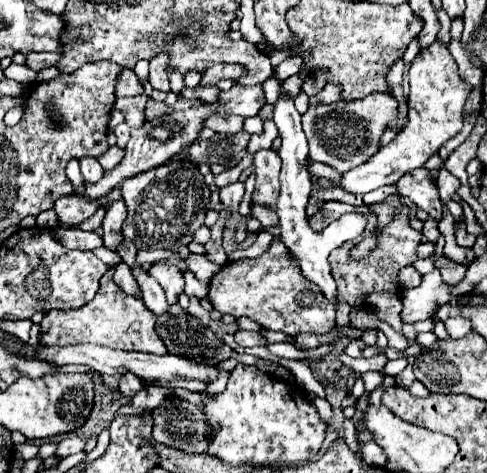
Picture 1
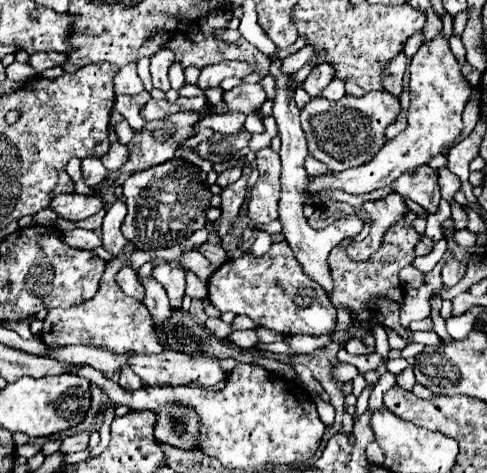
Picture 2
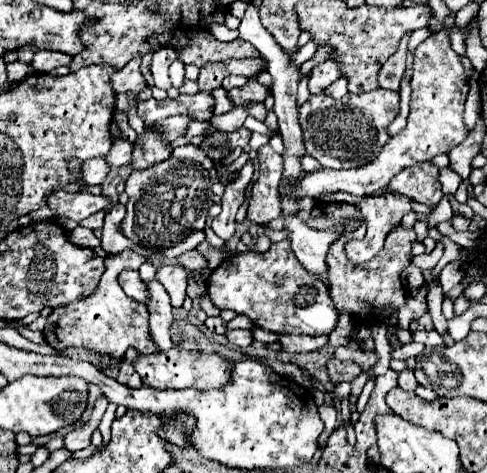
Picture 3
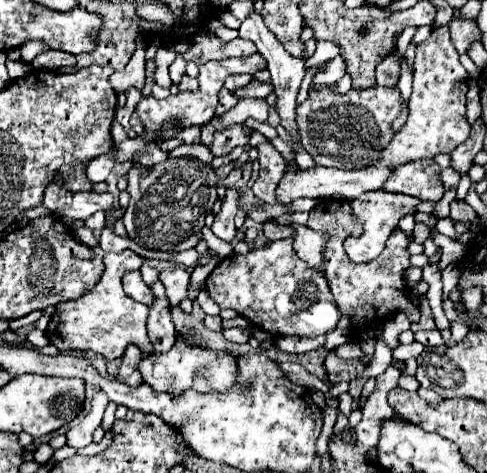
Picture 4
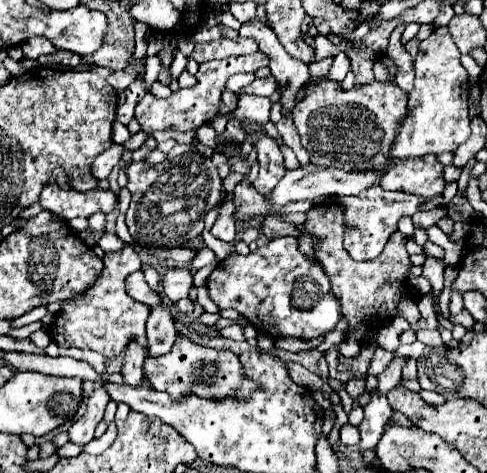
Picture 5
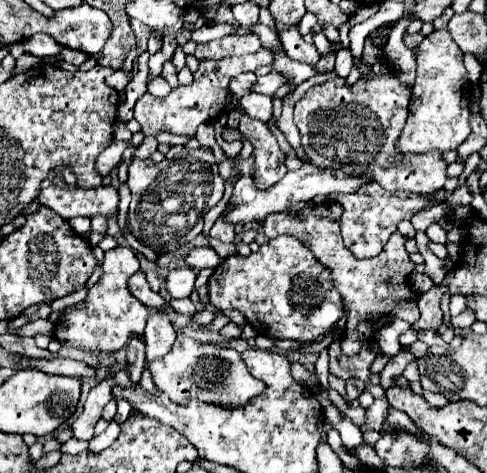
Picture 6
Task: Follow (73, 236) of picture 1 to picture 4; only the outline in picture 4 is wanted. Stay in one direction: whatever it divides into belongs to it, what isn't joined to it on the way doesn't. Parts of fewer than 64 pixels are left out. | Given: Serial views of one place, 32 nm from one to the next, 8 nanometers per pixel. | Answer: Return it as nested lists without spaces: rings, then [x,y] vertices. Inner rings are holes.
[[[80,228],[80,230],[74,230],[74,236],[78,242],[90,246],[90,248],[96,248],[98,246],[98,240],[94,238],[94,232],[90,228]]]

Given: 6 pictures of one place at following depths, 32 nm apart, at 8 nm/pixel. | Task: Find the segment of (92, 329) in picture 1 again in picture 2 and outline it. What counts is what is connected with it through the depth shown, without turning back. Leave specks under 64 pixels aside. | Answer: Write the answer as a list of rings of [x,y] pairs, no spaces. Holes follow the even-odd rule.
[[[202,228],[184,239],[180,244],[170,248],[159,248],[156,250],[136,250],[132,252],[130,258],[120,254],[118,258],[106,262],[106,272],[102,274],[100,288],[92,300],[86,300],[82,304],[74,304],[70,308],[52,308],[48,310],[48,316],[44,318],[44,328],[42,328],[42,342],[48,344],[50,348],[62,348],[62,346],[72,346],[72,344],[88,344],[96,348],[106,348],[114,354],[124,354],[128,350],[138,352],[138,354],[158,354],[162,352],[160,342],[156,340],[156,334],[152,332],[152,320],[148,316],[148,308],[132,300],[122,292],[122,288],[116,284],[116,274],[120,268],[128,264],[144,264],[150,262],[152,258],[162,258],[171,261],[179,258],[183,252],[190,251],[196,245],[202,245],[208,240],[208,230]]]

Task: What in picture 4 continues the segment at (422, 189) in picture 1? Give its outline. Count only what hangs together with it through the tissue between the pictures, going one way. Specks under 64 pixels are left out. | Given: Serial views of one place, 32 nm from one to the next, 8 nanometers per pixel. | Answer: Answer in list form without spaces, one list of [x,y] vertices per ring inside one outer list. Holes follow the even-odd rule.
[[[434,158],[414,160],[410,164],[402,164],[394,168],[382,188],[388,192],[402,192],[416,196],[420,200],[436,202],[444,194],[440,172],[442,168],[434,162]]]

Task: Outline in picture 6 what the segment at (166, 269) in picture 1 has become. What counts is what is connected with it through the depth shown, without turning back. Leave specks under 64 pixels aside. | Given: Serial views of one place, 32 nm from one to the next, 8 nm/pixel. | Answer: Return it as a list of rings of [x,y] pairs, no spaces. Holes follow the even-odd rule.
[[[182,266],[170,270],[166,278],[166,288],[172,298],[188,298],[194,290],[194,282],[196,282],[196,272],[188,266]]]

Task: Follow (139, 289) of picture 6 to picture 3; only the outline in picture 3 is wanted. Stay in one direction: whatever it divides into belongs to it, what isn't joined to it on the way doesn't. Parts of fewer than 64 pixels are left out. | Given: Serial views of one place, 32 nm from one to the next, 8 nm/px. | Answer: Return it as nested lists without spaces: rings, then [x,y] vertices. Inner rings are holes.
[[[134,270],[122,272],[122,274],[120,274],[120,286],[122,286],[122,290],[124,290],[132,300],[148,302],[148,288],[146,288],[146,284],[142,282],[142,278],[140,278],[138,272],[134,272]]]

